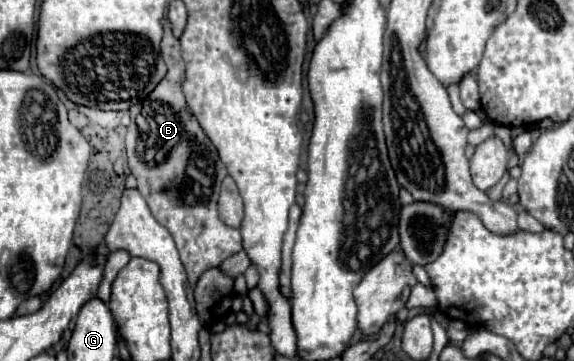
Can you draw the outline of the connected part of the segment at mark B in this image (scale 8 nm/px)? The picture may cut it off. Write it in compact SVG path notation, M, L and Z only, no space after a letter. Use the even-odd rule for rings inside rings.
M167 17L161 19L161 25L161 51L167 63L167 75L149 97L133 109L133 123L129 125L125 145L129 169L137 179L137 189L145 197L153 217L173 235L189 283L195 285L207 269L217 267L221 261L241 251L241 233L239 229L225 225L217 215L219 187L227 169L185 103L181 91L185 63L179 53L179 41L173 37Z

